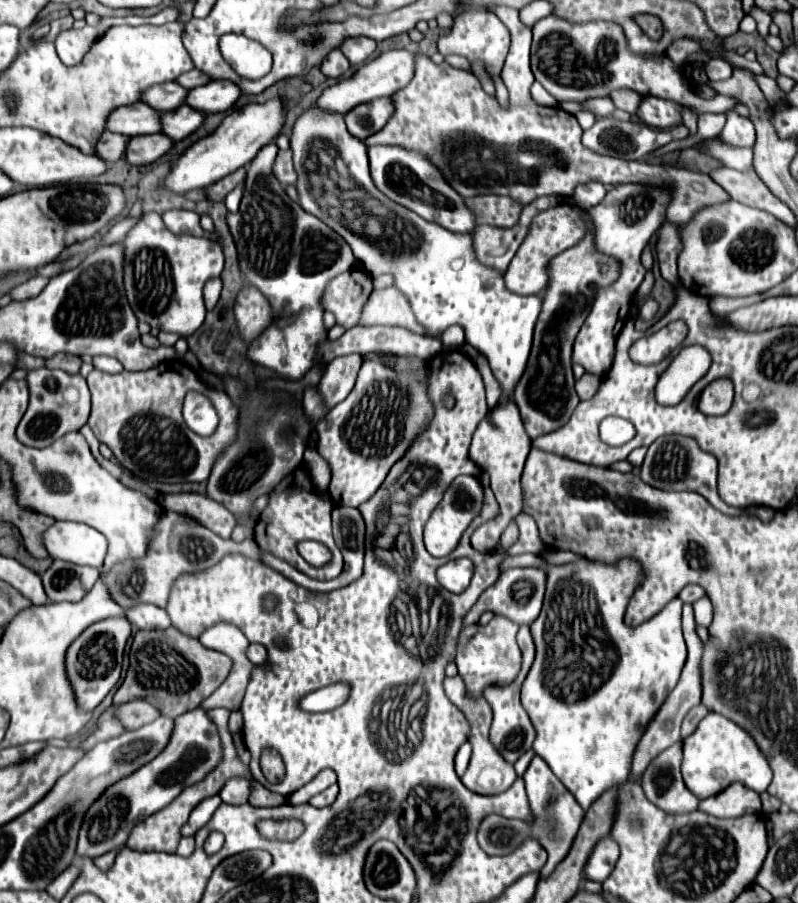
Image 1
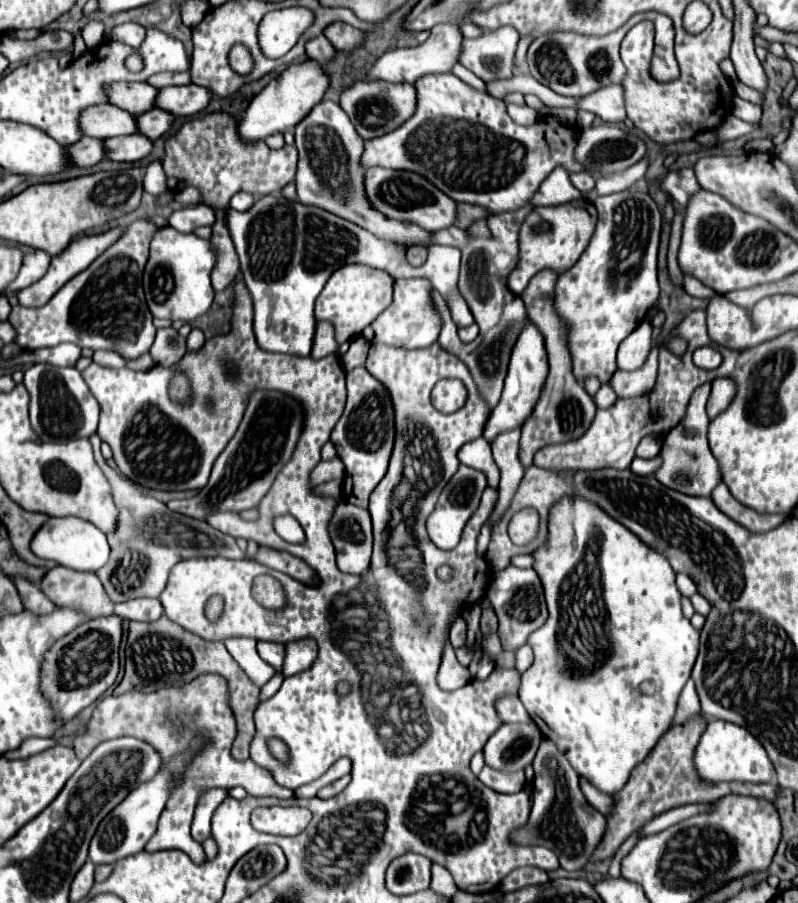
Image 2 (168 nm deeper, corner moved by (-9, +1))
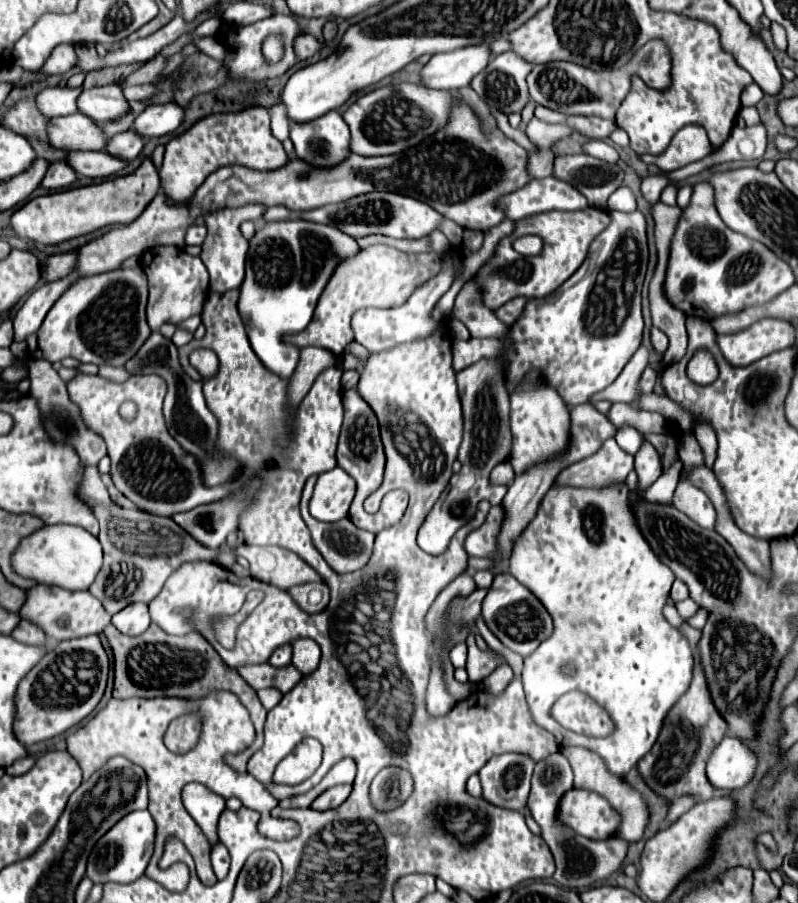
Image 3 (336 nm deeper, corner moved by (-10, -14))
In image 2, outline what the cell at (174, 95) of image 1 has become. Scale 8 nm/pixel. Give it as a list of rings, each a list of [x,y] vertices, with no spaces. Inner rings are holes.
[[[121,83],[109,89],[109,101],[121,109],[129,109],[129,113],[145,113],[155,107],[155,99],[159,89],[149,83]]]

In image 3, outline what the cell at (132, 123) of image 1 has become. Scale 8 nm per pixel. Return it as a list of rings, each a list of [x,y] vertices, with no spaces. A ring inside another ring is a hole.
[[[80,112],[48,122],[48,142],[58,150],[104,150],[106,140],[98,124]]]

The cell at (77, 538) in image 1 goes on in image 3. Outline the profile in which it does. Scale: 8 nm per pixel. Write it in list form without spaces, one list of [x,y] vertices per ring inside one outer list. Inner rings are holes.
[[[42,526],[18,544],[10,556],[10,564],[18,576],[32,578],[38,584],[62,586],[66,590],[88,590],[102,568],[102,546],[96,536],[80,526]]]

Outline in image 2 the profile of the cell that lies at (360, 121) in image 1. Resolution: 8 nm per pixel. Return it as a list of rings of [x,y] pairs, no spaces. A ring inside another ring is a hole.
[[[357,81],[341,95],[341,107],[363,139],[381,137],[403,125],[413,115],[415,101],[413,85],[385,85],[383,81]]]

